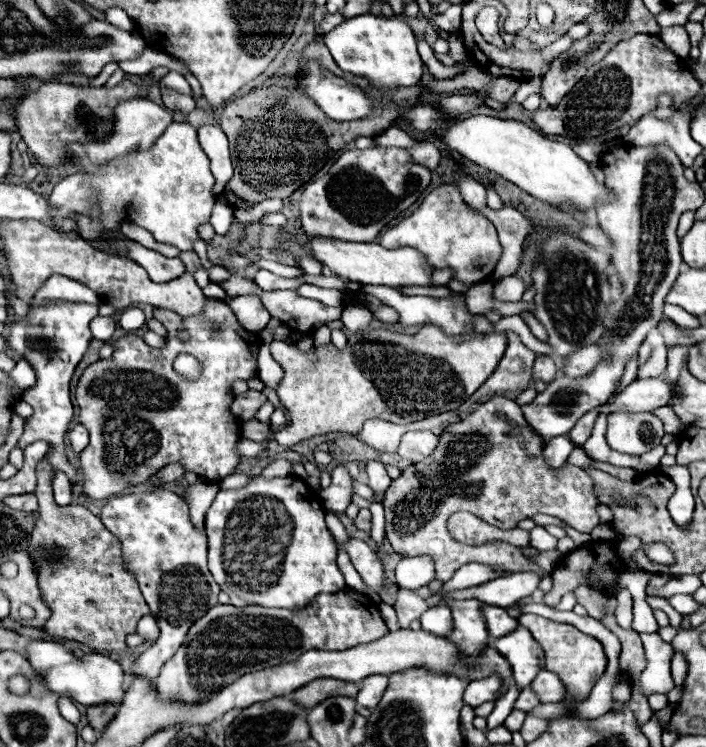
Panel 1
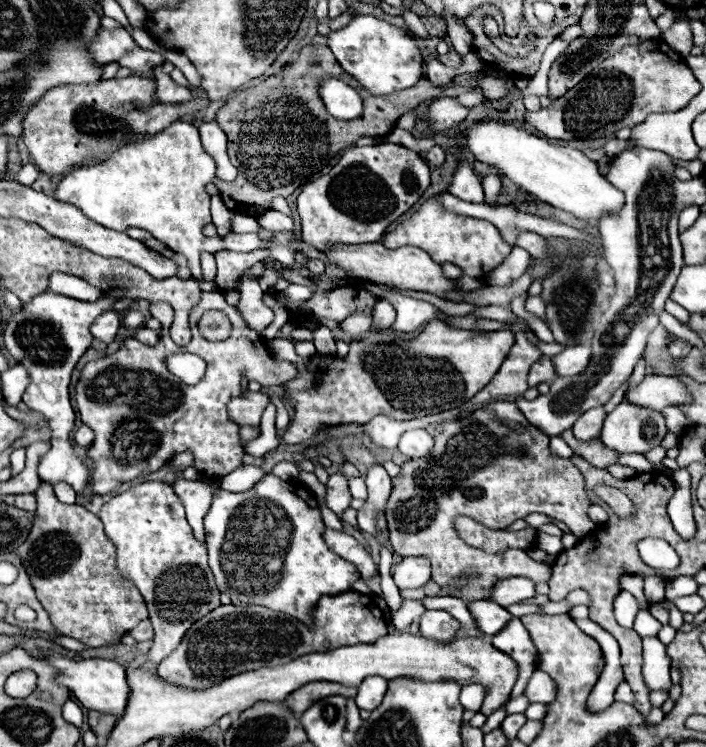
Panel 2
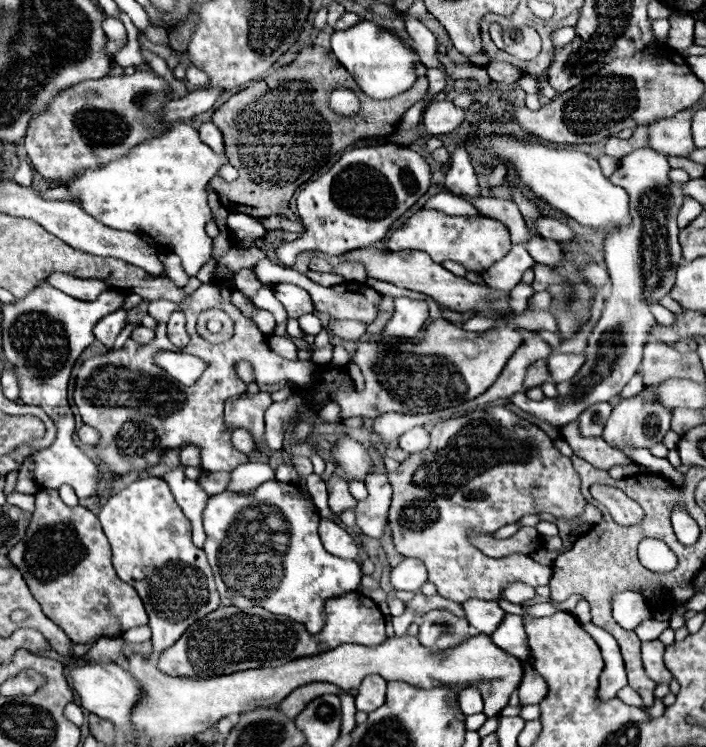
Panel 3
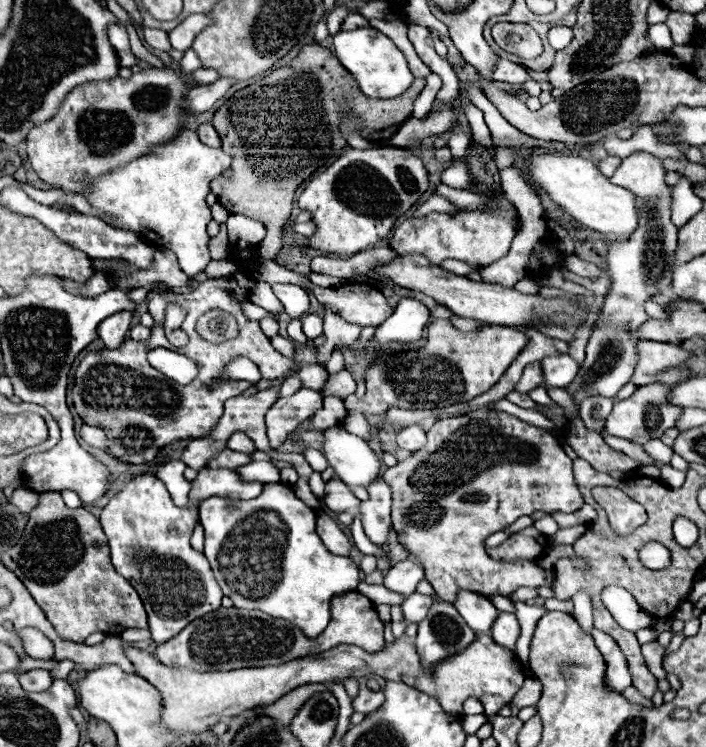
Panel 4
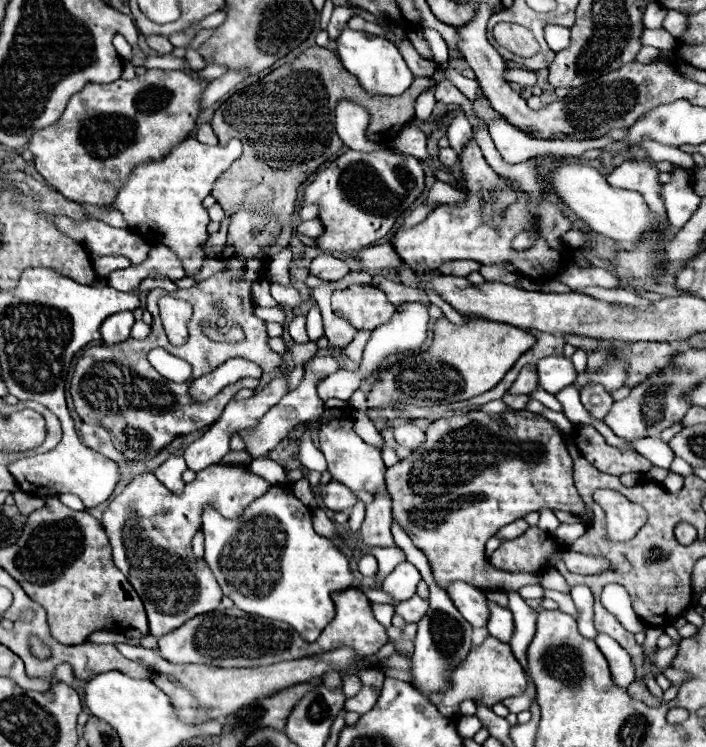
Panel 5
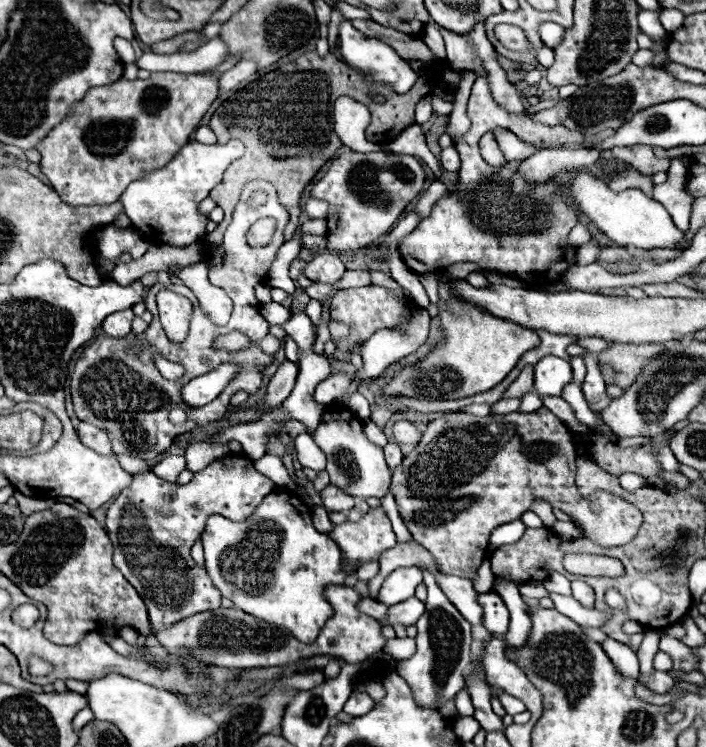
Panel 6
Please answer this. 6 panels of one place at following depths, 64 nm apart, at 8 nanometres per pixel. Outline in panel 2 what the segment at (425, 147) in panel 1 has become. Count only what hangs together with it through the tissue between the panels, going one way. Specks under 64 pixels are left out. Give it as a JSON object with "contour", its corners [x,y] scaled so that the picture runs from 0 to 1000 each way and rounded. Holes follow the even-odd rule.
{"contour":[[[615,195],[609,203],[598,203],[595,206],[606,220],[615,220],[615,222],[623,222],[629,220],[629,201],[623,195]]]}

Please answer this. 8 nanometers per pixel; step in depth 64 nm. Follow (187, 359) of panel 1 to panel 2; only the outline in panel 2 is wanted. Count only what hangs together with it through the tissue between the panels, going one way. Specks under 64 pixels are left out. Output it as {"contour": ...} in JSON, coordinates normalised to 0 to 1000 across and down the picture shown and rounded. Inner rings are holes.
{"contour":[[[261,474],[258,485],[252,485],[252,495],[244,495],[261,514],[278,514],[292,495],[292,485],[275,474]]]}

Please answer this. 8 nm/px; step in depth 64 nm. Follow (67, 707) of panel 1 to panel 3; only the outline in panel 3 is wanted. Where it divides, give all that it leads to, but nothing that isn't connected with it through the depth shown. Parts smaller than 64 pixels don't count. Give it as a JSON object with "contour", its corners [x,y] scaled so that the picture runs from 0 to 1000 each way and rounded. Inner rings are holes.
{"contour":[[[105,940],[96,942],[96,945],[91,948],[91,956],[93,956],[93,961],[96,961],[99,967],[105,967],[108,972],[116,972],[116,967],[119,967],[119,956],[116,956],[116,948],[108,945]]]}

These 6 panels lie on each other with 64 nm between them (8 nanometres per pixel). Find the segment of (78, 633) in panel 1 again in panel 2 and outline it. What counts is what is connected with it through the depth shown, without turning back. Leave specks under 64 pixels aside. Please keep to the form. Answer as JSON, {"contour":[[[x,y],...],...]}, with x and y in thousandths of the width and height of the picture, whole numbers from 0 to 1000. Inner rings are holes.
{"contour":[[[59,645],[57,653],[51,656],[51,672],[54,683],[48,691],[45,710],[40,715],[40,723],[23,734],[23,742],[34,755],[42,782],[54,803],[59,806],[62,817],[68,819],[74,835],[82,838],[82,846],[122,862],[125,867],[170,862],[173,851],[181,849],[181,843],[187,843],[193,835],[210,827],[210,819],[195,787],[190,787],[190,782],[184,782],[167,768],[164,736],[156,720],[147,715],[144,699],[139,696],[136,688],[125,685],[116,677],[82,672],[76,653],[65,645]]]}

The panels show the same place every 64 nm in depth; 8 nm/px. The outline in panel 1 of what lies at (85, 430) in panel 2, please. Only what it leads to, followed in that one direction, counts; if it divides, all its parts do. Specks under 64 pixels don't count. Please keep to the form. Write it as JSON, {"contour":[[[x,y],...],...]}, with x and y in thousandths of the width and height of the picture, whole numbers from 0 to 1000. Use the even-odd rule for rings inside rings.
{"contour":[[[113,568],[99,578],[99,594],[102,594],[102,600],[108,605],[116,605],[125,597],[125,586],[127,586],[125,576],[119,570],[113,570]]]}

